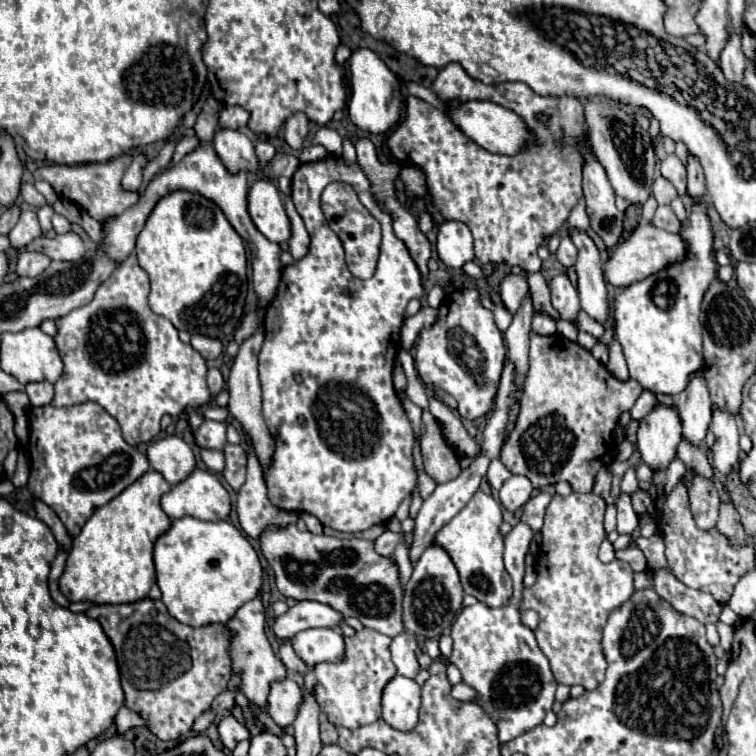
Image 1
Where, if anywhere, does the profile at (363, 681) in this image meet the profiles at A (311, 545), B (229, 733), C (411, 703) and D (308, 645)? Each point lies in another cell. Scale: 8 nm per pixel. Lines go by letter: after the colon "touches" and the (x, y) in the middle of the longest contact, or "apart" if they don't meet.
A: touches (379, 631)
B: apart
C: touches (382, 692)
D: touches (335, 662)

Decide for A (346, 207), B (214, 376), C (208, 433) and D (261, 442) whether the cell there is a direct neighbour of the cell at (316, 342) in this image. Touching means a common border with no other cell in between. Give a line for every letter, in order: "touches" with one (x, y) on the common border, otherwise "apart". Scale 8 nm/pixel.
A: touches (338, 236)
B: apart
C: apart
D: touches (261, 401)

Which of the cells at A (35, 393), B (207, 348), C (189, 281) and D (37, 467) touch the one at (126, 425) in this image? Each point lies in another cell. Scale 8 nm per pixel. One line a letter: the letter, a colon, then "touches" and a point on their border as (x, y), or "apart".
A: touches (53, 394)
B: touches (198, 353)
C: touches (149, 293)
D: touches (106, 411)

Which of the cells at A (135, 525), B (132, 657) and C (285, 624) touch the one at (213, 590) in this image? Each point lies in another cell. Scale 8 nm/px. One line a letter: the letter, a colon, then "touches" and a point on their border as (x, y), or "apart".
A: touches (153, 551)
B: touches (187, 623)
C: apart

